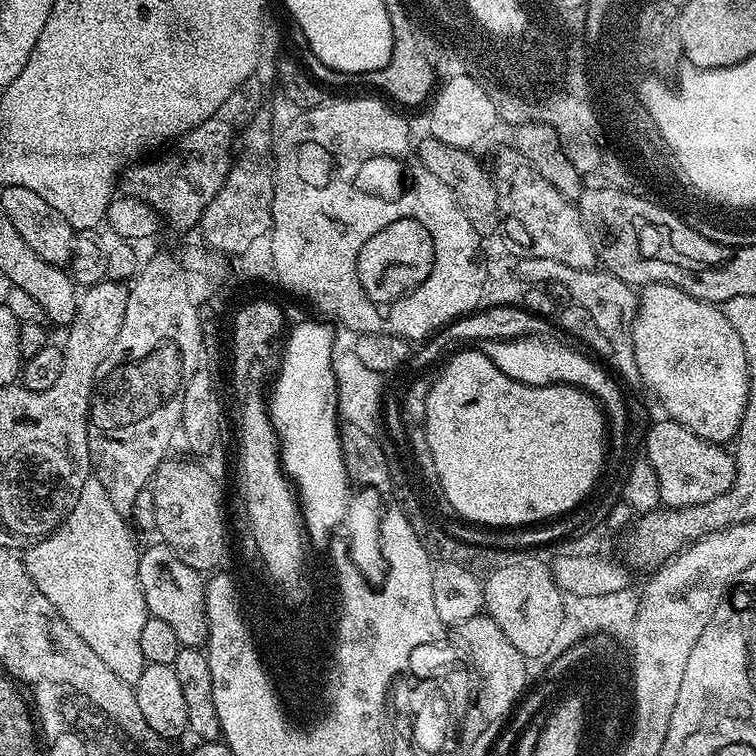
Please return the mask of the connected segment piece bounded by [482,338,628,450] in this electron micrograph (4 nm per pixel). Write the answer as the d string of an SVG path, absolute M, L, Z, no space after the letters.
M527 338L514 340L486 340L483 341L482 350L486 354L486 358L490 358L490 362L494 362L494 366L498 366L498 370L502 370L502 374L506 374L510 378L514 378L523 384L567 384L571 387L581 389L596 397L597 401L602 405L603 411L606 413L607 423L610 429L618 435L615 447L620 450L628 448L627 440L624 437L627 426L627 410L625 408L625 393L620 393L620 388L595 364L597 361L591 355L585 354L583 351L577 350L575 347L567 348L564 344L559 344L555 338Z

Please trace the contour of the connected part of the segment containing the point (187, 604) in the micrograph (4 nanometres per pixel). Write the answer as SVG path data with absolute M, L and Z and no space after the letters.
M156 542L153 548L139 553L138 582L145 595L148 615L162 618L178 634L178 642L186 648L199 648L208 639L208 619L206 618L205 577L196 572L178 554L168 549L163 542Z

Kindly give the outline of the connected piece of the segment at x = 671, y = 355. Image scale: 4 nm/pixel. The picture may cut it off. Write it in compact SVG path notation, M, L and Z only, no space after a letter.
M669 284L643 285L638 296L636 319L632 321L632 349L634 350L634 362L638 366L638 374L640 375L639 383L645 384L656 395L657 402L668 411L665 413L671 419L678 421L683 428L688 428L700 439L711 440L717 446L723 445L735 437L748 401L748 363L746 362L746 350L742 350L742 338L738 338L738 330L734 330L734 326L730 326L730 322L725 318L723 307L707 304L706 301L694 298L690 294L686 294L681 288L675 288Z

